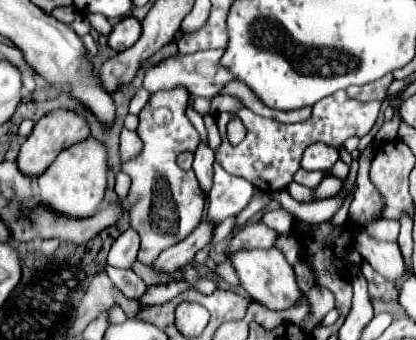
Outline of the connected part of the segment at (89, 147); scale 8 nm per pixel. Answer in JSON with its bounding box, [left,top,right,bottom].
[37,137,107,219]

